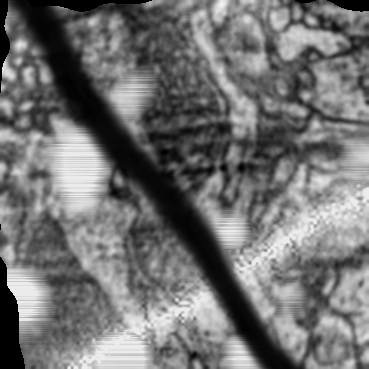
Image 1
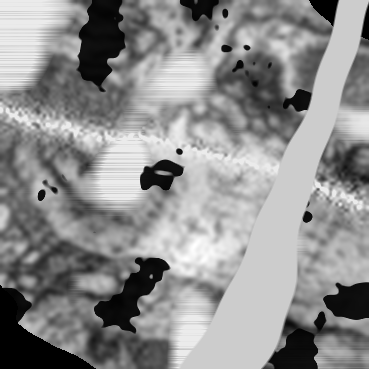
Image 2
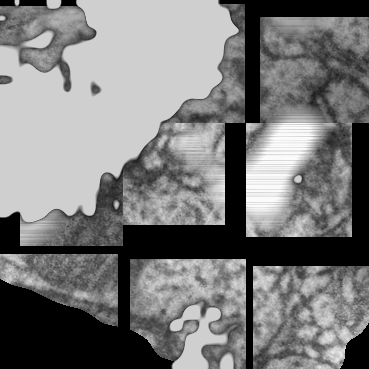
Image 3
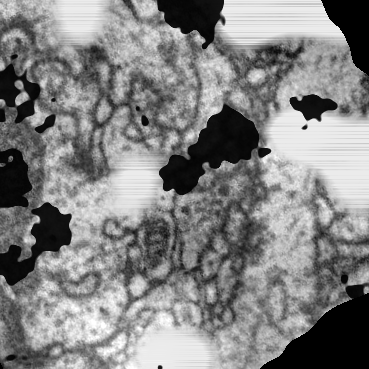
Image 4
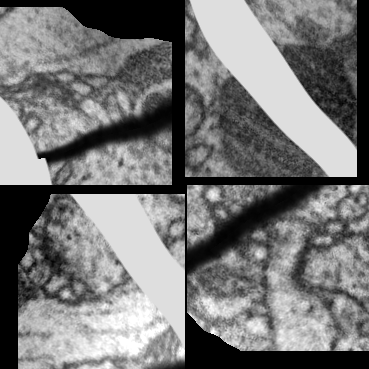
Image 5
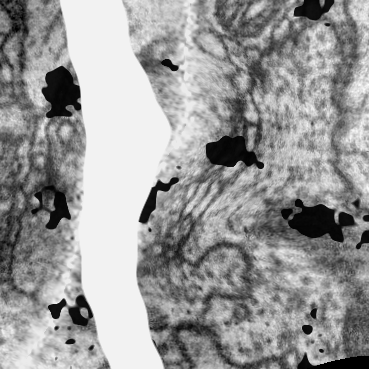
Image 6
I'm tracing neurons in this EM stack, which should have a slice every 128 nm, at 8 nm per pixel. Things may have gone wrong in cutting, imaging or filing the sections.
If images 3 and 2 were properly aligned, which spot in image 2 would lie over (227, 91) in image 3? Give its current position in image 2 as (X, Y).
(199, 211)

